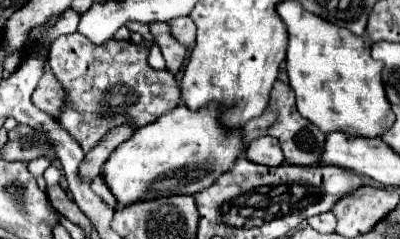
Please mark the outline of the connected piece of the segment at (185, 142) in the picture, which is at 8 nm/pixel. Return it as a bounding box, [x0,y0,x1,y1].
[102,105,244,207]

